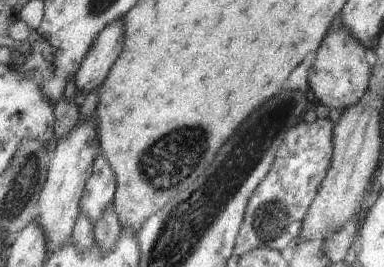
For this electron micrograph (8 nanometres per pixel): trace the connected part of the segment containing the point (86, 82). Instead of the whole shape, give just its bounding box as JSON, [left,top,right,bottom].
[75,20,124,96]

